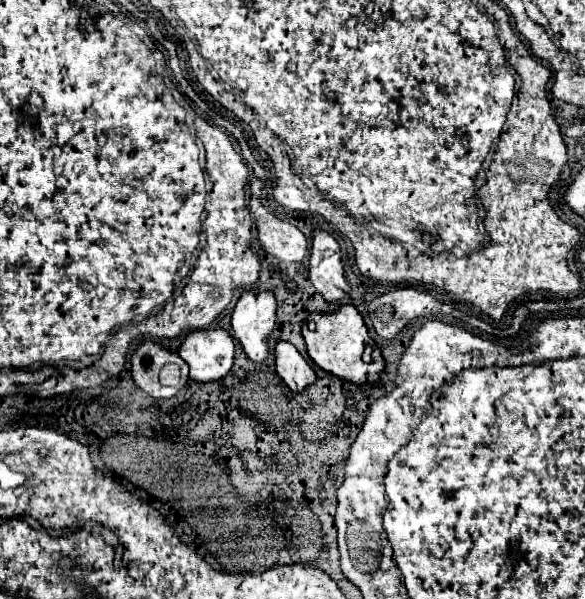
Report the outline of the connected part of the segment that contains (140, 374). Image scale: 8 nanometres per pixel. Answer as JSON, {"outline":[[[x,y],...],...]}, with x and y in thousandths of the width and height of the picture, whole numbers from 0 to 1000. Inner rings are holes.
{"outline":[[[246,571],[236,578],[236,584],[226,594],[226,634],[232,638],[236,648],[243,648],[260,664],[297,664],[301,654],[321,638],[321,614],[318,614],[318,604],[304,591],[270,578],[263,571]],[[287,604],[304,608],[308,621],[311,621],[308,641],[301,648],[277,644],[270,634],[277,611]]]}

